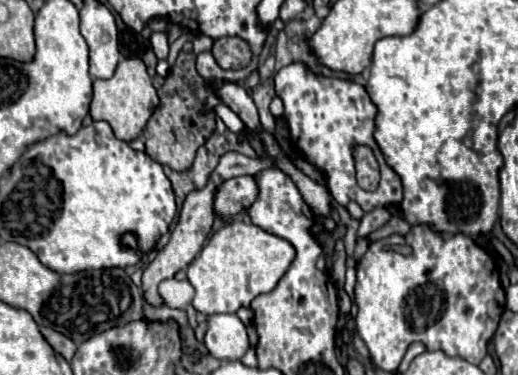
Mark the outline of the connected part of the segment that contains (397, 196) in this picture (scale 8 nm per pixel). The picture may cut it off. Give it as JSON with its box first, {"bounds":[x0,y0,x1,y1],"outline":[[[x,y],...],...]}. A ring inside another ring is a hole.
{"bounds":[274,62,402,212],"outline":[[[300,62],[282,68],[274,80],[276,80],[276,94],[284,102],[283,117],[292,132],[292,142],[300,146],[300,152],[312,166],[316,166],[328,176],[328,192],[338,204],[346,206],[350,200],[356,200],[364,212],[370,212],[378,206],[390,206],[402,202],[402,180],[384,162],[384,156],[372,136],[376,106],[372,104],[364,86],[356,82],[316,76],[308,72]],[[354,144],[370,146],[380,164],[380,186],[374,192],[366,192],[356,184],[354,158],[352,158]]]}

